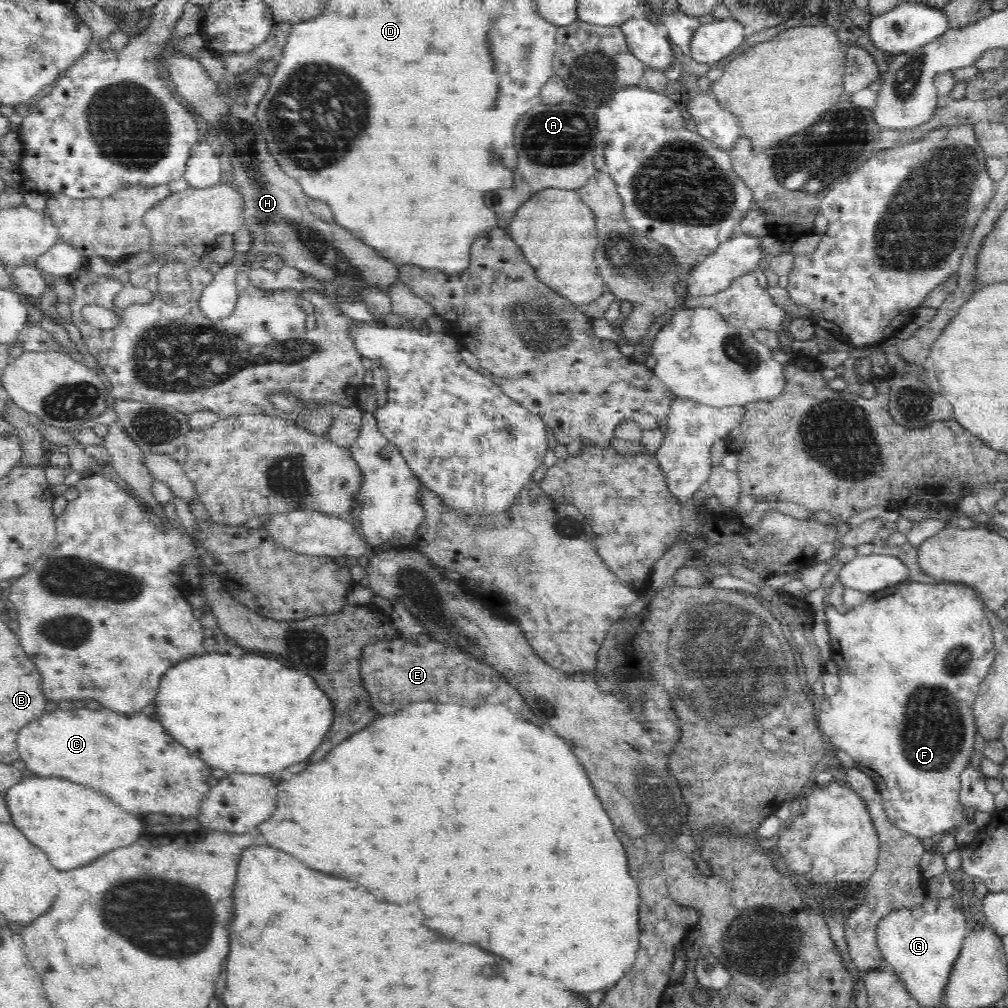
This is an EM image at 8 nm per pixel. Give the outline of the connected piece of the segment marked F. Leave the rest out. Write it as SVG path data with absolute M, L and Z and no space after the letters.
M907 579L898 584L886 587L881 591L871 593L870 597L859 606L849 608L846 613L838 613L834 607L826 603L826 623L830 636L831 660L834 660L841 676L841 685L830 698L818 701L818 725L828 736L830 742L838 750L852 756L855 767L867 774L876 785L878 794L882 795L884 812L894 826L920 839L942 835L950 828L959 827L967 822L964 817L964 806L961 805L959 792L961 789L960 773L981 754L977 744L977 726L973 713L973 703L979 691L980 683L986 678L992 668L997 652L994 648L993 628L982 610L986 607L981 602L977 591L963 583L948 583L938 581L934 584L924 584Z

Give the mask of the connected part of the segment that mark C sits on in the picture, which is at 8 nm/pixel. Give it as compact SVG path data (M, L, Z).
M105 707L97 711L84 708L56 710L22 727L18 732L17 747L20 759L25 762L26 774L57 776L76 784L84 784L107 794L114 804L126 812L141 817L149 812L176 814L184 818L197 815L200 801L212 788L206 779L216 773L202 760L189 754L187 748L176 743L160 726L155 713L148 717L142 710L130 716Z

